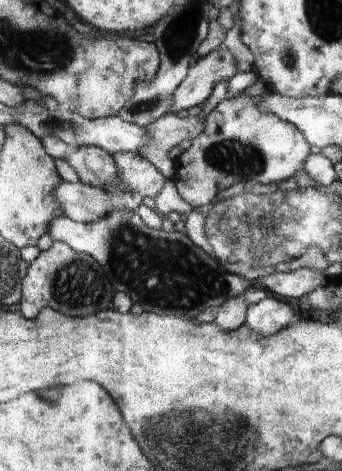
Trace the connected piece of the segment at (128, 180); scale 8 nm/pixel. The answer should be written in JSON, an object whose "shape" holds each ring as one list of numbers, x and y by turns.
{"shape":[[120,152,115,153,113,158,124,191,138,191,148,202,162,191,167,178,140,153]]}

